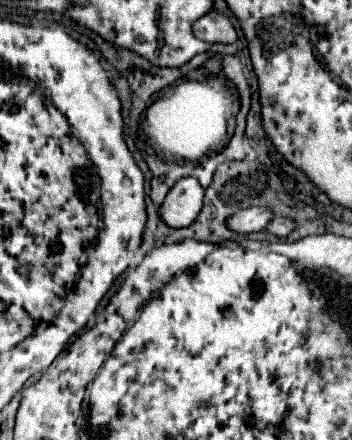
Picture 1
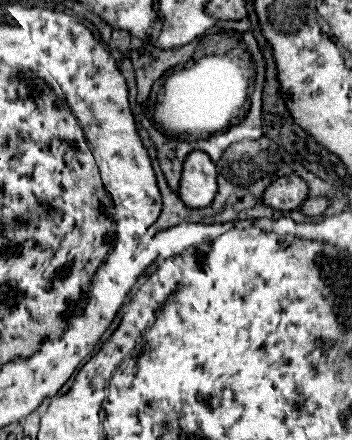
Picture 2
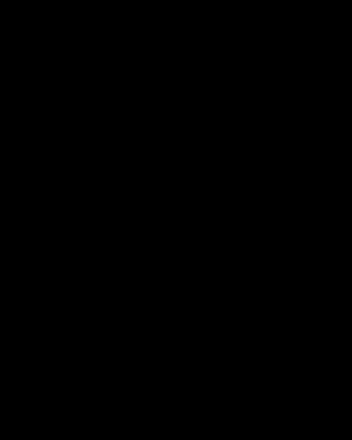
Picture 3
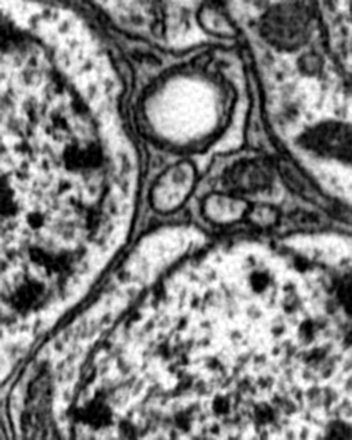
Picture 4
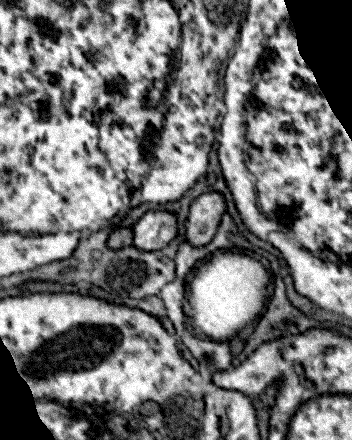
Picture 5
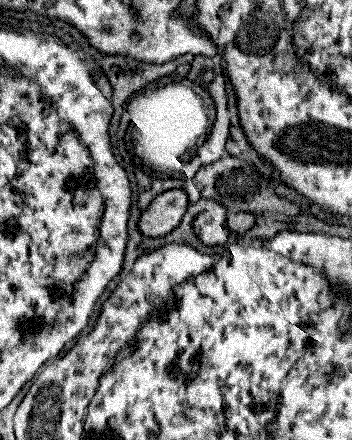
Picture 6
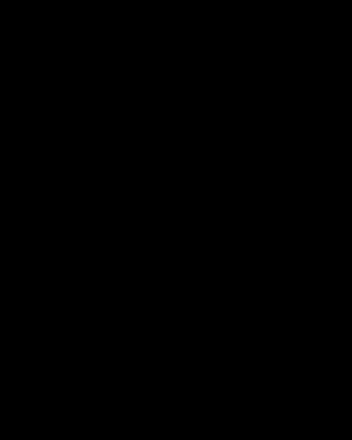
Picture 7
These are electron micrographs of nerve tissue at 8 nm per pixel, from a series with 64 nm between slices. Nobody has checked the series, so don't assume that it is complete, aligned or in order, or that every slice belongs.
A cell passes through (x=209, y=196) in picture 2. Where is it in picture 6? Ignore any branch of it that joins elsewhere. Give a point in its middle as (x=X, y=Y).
(x=164, y=215)

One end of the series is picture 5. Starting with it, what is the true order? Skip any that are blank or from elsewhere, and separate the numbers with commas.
5, 6, 4, 1, 2

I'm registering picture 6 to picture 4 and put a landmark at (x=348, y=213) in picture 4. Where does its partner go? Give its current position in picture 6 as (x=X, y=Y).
(x=333, y=212)

